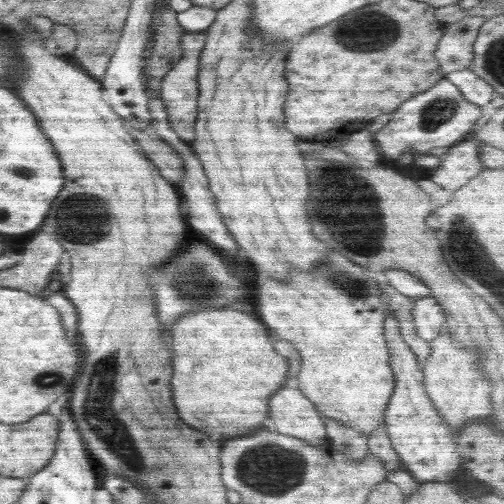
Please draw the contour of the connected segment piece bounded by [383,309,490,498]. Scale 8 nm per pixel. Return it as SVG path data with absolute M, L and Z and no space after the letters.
M390 309L386 310L383 327L388 352L391 356L390 368L395 376L395 389L384 411L385 429L392 448L398 453L404 469L410 472L419 483L436 482L435 478L438 476L449 478L457 472L452 484L463 496L467 498L466 493L470 493L470 488L472 488L470 498L487 494L490 488L485 483L472 478L470 472L464 470L461 463L462 450L454 441L456 434L450 430L447 422L440 418L440 413L436 412L432 400L426 396L424 376L418 368L417 356L403 341L400 335L399 320Z

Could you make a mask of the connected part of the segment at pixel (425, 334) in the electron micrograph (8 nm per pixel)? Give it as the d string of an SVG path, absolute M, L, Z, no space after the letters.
M432 296L416 299L412 316L418 336L424 341L431 341L445 329L445 312Z

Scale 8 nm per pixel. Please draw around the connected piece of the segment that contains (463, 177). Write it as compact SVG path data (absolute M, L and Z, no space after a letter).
M474 138L464 140L458 146L452 146L438 170L432 172L430 180L438 182L438 186L452 192L464 186L472 176L476 176L484 168L478 160L478 146L480 142Z

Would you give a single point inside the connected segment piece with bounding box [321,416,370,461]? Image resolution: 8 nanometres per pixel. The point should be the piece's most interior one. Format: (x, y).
(353, 444)

